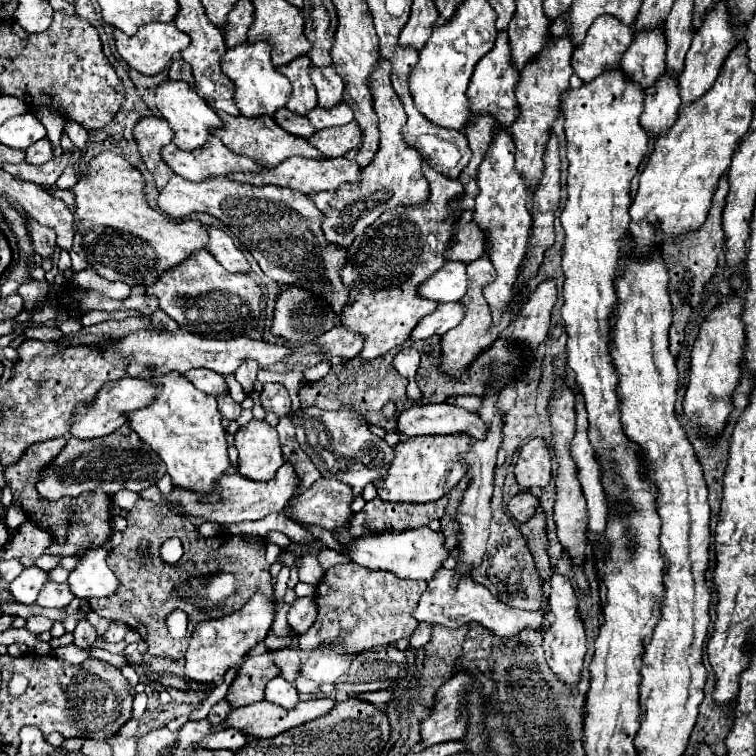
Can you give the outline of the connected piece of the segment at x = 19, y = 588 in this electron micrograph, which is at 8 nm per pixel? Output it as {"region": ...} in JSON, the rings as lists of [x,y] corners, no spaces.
{"region":[[[32,565],[32,567],[26,567],[10,585],[10,593],[14,595],[14,599],[18,603],[24,603],[24,605],[32,605],[36,603],[36,597],[38,597],[38,591],[42,589],[44,583],[48,583],[50,577],[48,577],[48,571]]]}

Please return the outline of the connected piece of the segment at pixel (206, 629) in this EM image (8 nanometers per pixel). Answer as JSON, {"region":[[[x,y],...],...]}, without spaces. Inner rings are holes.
{"region":[[[254,595],[246,607],[242,607],[240,611],[214,619],[214,621],[204,621],[196,625],[194,635],[190,637],[190,645],[186,651],[186,677],[196,681],[196,683],[214,683],[220,681],[224,677],[224,673],[244,661],[246,653],[264,641],[264,637],[268,635],[272,621],[274,621],[274,597],[264,597],[264,595]]]}

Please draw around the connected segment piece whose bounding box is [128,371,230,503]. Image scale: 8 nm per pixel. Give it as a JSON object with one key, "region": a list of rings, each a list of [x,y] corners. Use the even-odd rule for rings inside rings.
{"region":[[[170,371],[150,381],[160,385],[160,395],[150,407],[128,415],[130,427],[166,463],[166,473],[172,477],[174,487],[200,493],[202,503],[218,503],[218,499],[222,499],[222,495],[218,495],[218,479],[228,471],[230,459],[216,399],[198,391],[184,375],[178,375],[178,371]]]}

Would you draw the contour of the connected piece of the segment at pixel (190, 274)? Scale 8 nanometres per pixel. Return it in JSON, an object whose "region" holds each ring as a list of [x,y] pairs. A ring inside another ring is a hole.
{"region":[[[196,251],[190,259],[166,271],[150,287],[150,293],[158,297],[160,309],[168,317],[194,335],[232,339],[238,335],[256,335],[264,327],[258,283],[246,273],[228,273],[208,251]]]}

